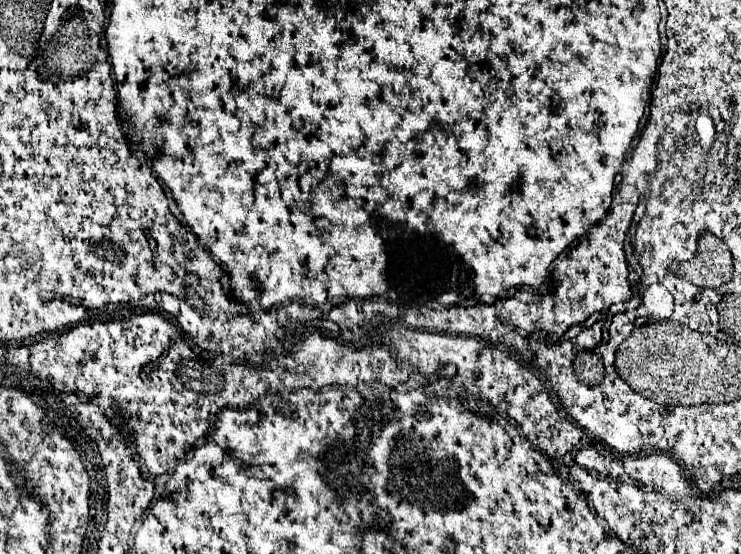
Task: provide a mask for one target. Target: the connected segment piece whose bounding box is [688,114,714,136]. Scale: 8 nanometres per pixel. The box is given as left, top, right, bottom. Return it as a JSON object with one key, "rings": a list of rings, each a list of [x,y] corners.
{"rings":[[[702,114],[702,116],[698,116],[698,120],[694,122],[694,126],[688,126],[688,128],[696,128],[698,132],[700,132],[700,136],[708,136],[708,134],[712,134],[712,128],[714,126],[714,122],[712,122],[712,118],[708,116],[708,114]]]}

